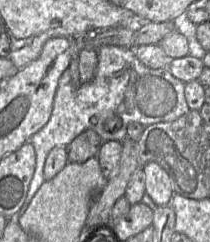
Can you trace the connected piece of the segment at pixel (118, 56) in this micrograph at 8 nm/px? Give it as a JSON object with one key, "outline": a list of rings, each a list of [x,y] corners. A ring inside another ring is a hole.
{"outline":[[[106,45],[97,50],[98,64],[92,81],[75,87],[69,68],[61,75],[54,97],[49,121],[28,140],[36,153],[35,172],[25,201],[28,204],[45,181],[44,165],[49,152],[56,146],[66,147],[82,132],[95,131],[103,142],[122,142],[127,137],[127,127],[132,122],[149,126],[171,122],[189,112],[185,99],[185,84],[166,68],[151,69],[136,56],[134,48]],[[114,116],[122,120],[117,131],[107,131],[105,122]]]}

